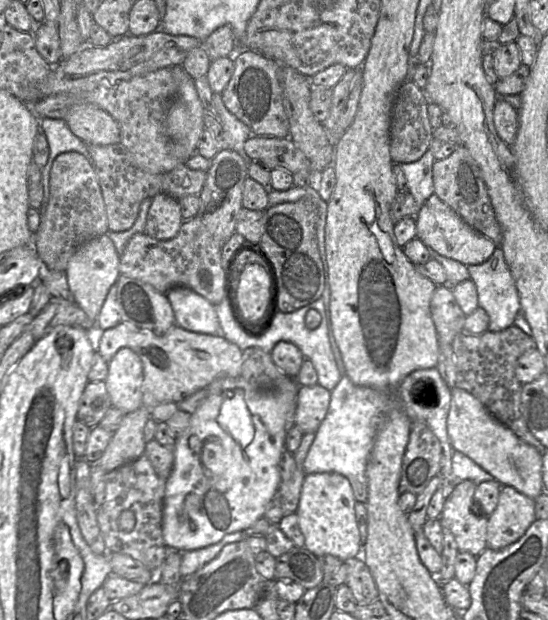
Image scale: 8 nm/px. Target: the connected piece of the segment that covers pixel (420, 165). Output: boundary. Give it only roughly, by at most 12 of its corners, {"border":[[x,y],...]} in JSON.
{"border":[[428,149],[417,161],[400,164],[418,211],[434,194]]}

